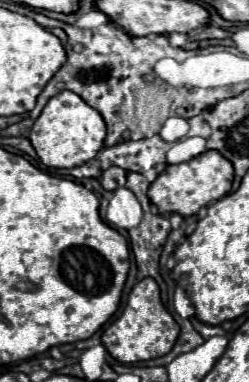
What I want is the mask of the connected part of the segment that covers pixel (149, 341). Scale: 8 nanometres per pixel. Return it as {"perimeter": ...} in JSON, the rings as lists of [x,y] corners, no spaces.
{"perimeter":[[[143,278],[129,292],[129,300],[121,316],[103,330],[101,342],[105,344],[105,348],[113,358],[125,364],[133,364],[133,362],[143,362],[167,354],[173,348],[177,334],[179,334],[179,324],[165,310],[159,296],[157,282],[153,278]]]}

